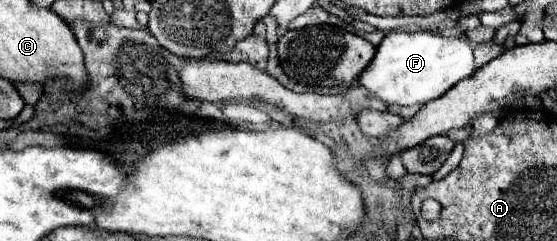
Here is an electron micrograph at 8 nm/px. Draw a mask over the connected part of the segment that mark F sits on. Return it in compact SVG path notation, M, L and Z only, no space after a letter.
M429 31L385 35L369 67L359 75L359 83L381 101L397 105L425 105L443 97L455 83L477 71L473 61L473 45L465 37L441 37Z

